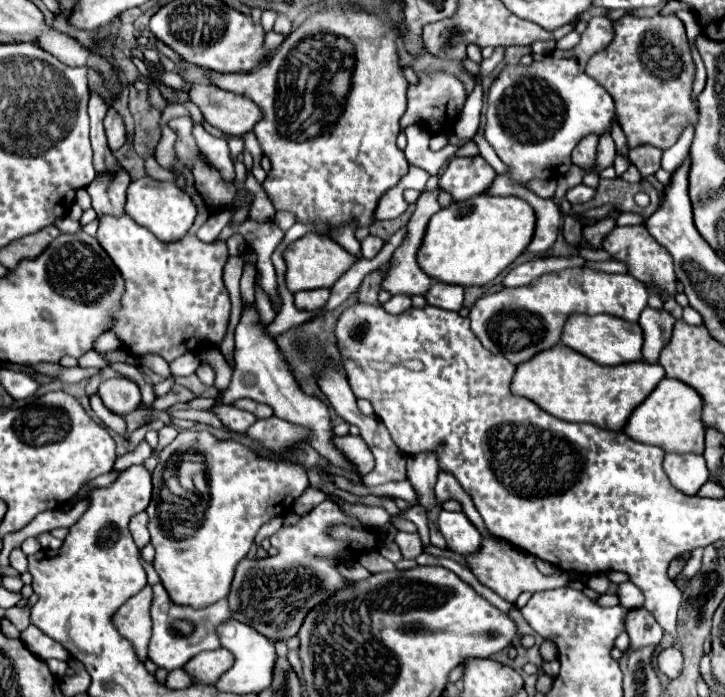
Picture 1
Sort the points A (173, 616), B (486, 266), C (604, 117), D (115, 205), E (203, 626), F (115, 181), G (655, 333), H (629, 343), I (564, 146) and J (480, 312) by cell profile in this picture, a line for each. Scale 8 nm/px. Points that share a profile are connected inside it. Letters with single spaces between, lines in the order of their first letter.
A E
B
C I
D F
G
H
J

